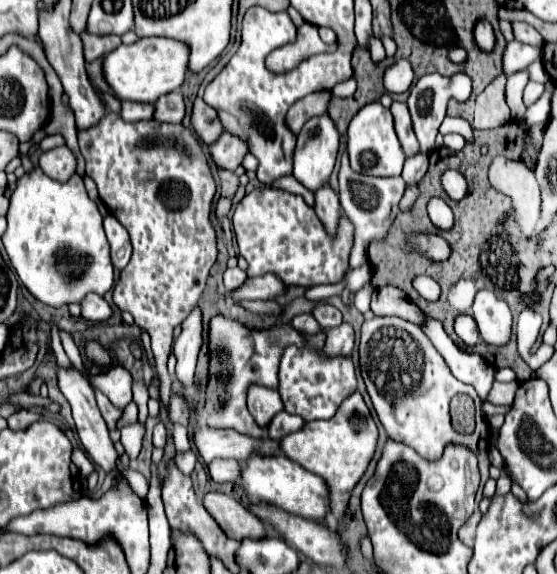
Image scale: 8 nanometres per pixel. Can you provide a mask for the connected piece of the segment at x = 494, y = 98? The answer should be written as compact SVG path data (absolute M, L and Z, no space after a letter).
M500 75L476 97L474 121L484 121L484 129L492 129L508 123L510 117L510 107L506 103L506 75Z

